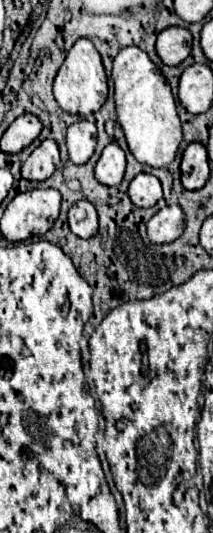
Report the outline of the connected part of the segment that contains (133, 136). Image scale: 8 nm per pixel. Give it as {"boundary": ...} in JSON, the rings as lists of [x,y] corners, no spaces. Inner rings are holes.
{"boundary":[[[124,47],[114,57],[114,65],[112,65],[116,117],[126,137],[128,149],[136,161],[160,169],[174,161],[174,155],[182,141],[182,127],[170,85],[164,79],[164,75],[156,71],[158,69],[150,61],[150,57],[136,47]]]}

